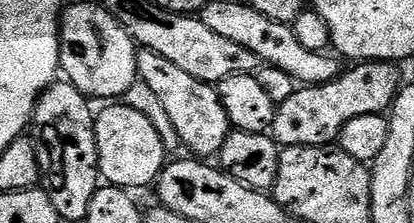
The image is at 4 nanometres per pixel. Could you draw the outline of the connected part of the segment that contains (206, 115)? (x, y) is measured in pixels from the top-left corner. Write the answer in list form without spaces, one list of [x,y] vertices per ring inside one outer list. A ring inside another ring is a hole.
[[[149,49],[137,52],[136,76],[146,83],[146,87],[150,87],[150,91],[154,91],[154,95],[158,95],[162,108],[174,122],[174,131],[178,131],[181,146],[192,152],[189,154],[200,159],[212,159],[220,154],[233,127],[228,121],[226,107],[222,107],[217,86],[202,83],[202,79],[194,79],[194,75],[181,71],[175,63],[170,63],[170,59]]]

